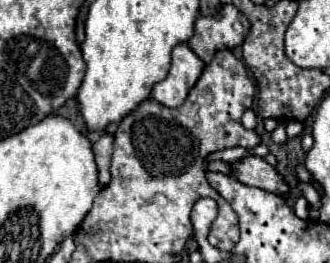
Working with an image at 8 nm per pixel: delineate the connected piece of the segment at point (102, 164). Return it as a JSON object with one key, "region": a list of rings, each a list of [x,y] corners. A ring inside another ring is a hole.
{"region":[[[103,134],[97,144],[93,144],[93,152],[95,152],[95,164],[99,170],[99,186],[107,186],[107,182],[111,180],[109,174],[109,166],[111,166],[111,154],[113,154],[113,136]]]}

